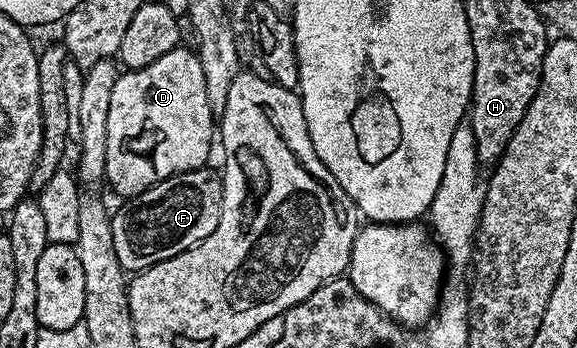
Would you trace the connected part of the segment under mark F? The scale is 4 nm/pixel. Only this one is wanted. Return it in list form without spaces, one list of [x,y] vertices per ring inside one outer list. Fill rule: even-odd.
[[[204,167],[173,175],[150,185],[141,195],[124,200],[120,204],[123,206],[111,213],[113,251],[117,251],[120,267],[131,275],[142,273],[209,239],[217,231],[217,219],[221,219],[222,198],[222,176],[211,167]]]

